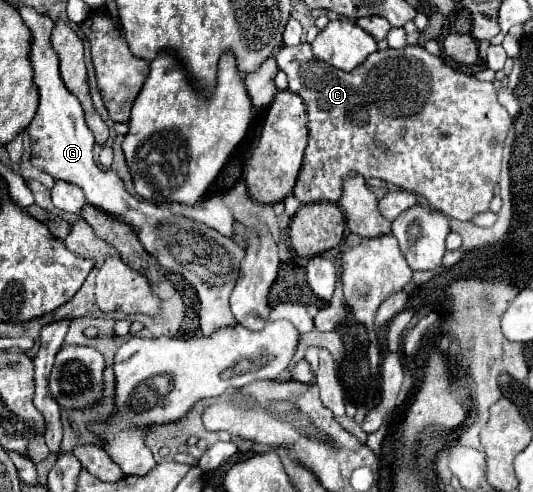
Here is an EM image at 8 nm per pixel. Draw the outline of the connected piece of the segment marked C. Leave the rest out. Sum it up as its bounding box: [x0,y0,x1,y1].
[275,43,513,221]

